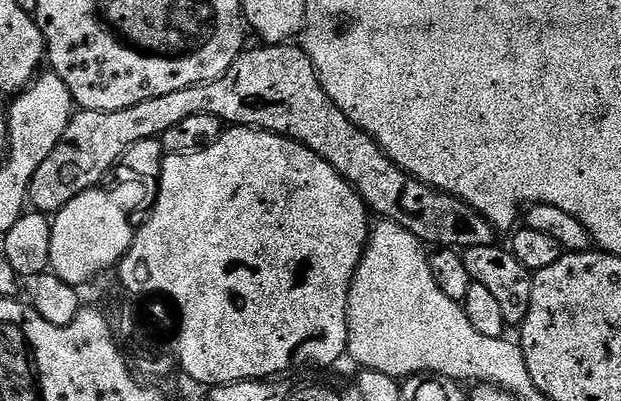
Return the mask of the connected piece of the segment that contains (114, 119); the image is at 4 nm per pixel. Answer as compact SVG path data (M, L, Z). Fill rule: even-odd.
M257 45L252 49L241 52L231 69L223 73L215 81L191 85L187 89L179 89L179 93L163 93L163 97L151 97L151 101L139 101L139 105L131 105L131 109L119 109L118 111L83 111L78 110L70 119L59 145L39 165L35 177L29 186L29 203L38 212L56 213L64 209L79 193L94 190L97 183L113 166L120 164L125 158L127 149L135 145L135 141L144 139L156 139L167 133L171 125L179 125L186 117L195 117L195 113L207 113L219 117L222 124L240 125L242 127L256 127L263 131L273 131L276 135L285 135L288 139L295 139L298 143L305 144L319 157L323 157L330 163L349 184L356 189L365 206L369 208L374 216L390 223L403 225L415 237L419 237L426 245L436 245L438 248L452 247L464 249L467 247L478 247L479 245L494 246L495 228L480 215L471 205L467 205L456 195L449 195L446 191L440 191L434 187L428 187L423 181L419 181L414 175L408 175L401 167L395 166L387 157L387 153L367 134L363 128L357 127L337 106L327 97L327 93L321 84L321 78L317 76L317 70L313 68L313 62L309 60L309 54L297 45Z

